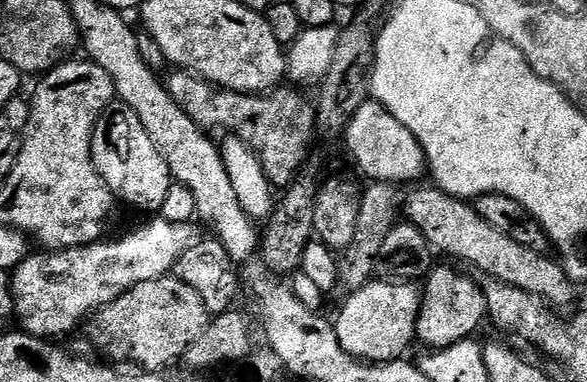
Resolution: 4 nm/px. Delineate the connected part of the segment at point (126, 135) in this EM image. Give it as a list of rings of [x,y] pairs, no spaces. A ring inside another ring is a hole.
[[[114,101],[99,118],[93,132],[91,155],[105,184],[120,203],[128,202],[139,210],[162,211],[165,196],[173,184],[169,164],[161,156],[157,144],[145,132],[145,124],[137,120],[137,112],[121,101]]]

